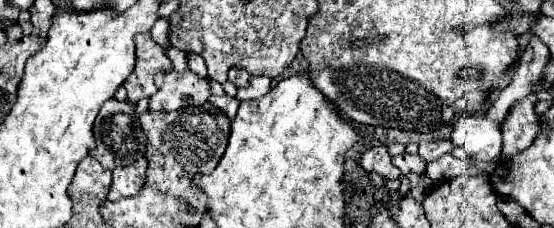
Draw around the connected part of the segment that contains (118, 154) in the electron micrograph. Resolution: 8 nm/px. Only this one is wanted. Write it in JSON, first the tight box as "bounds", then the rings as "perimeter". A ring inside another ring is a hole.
{"bounds":[89,99,147,169],"perimeter":[[[109,99],[97,119],[95,119],[95,127],[93,127],[93,135],[95,135],[95,143],[97,147],[89,153],[93,155],[95,159],[99,159],[99,163],[105,167],[105,169],[115,169],[115,167],[121,167],[121,165],[131,165],[135,163],[137,159],[145,157],[145,143],[147,143],[147,137],[139,125],[139,117],[135,115],[135,107],[129,103],[129,101],[123,101],[119,103],[117,99]]]}

